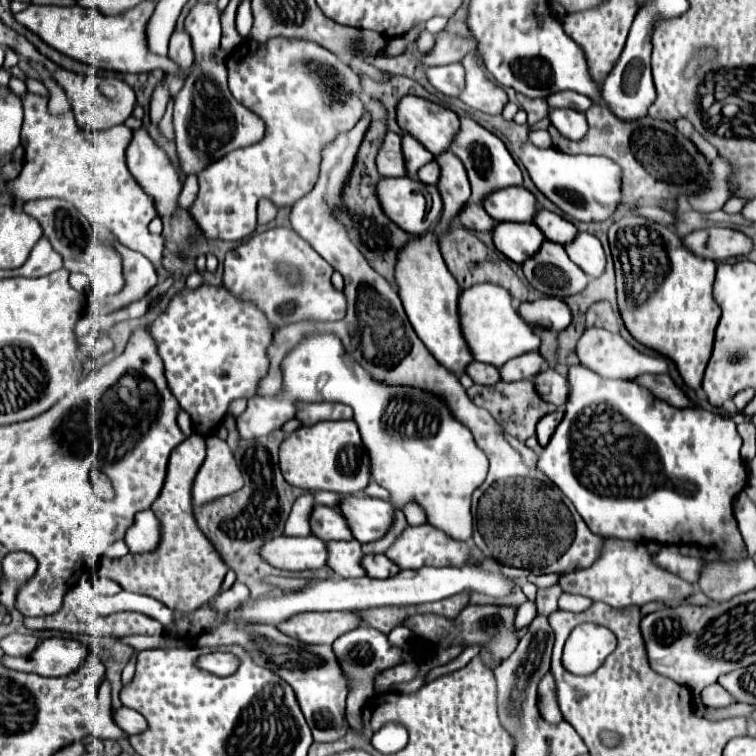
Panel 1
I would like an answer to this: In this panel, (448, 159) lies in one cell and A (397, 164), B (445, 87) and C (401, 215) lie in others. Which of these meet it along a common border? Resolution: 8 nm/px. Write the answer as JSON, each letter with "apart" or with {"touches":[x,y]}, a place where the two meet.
{"A":"apart","B":"apart","C":{"touches":[441,199]}}

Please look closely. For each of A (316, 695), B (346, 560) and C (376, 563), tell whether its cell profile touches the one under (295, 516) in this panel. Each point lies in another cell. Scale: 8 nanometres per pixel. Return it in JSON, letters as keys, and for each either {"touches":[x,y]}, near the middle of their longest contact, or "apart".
{"A":"apart","B":"apart","C":"apart"}

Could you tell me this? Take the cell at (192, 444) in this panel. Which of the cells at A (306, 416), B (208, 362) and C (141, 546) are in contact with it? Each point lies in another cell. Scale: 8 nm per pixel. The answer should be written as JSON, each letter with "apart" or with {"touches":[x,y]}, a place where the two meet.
{"A":"apart","B":{"touches":[199,434]},"C":{"touches":[160,536]}}

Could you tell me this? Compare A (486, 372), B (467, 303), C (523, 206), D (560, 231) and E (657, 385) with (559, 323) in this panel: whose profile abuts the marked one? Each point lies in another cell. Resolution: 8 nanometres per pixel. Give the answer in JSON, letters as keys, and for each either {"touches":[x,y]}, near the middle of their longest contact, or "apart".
{"A":"apart","B":{"touches":[525,321]},"C":"apart","D":"apart","E":"apart"}

